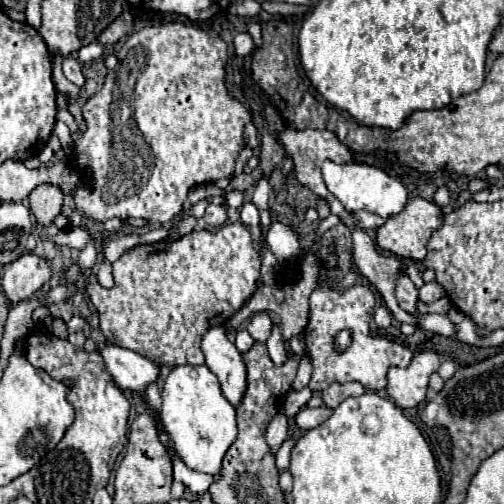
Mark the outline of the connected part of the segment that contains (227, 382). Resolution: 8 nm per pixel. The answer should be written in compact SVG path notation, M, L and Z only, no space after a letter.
M221 325L211 327L203 335L201 349L205 353L207 367L219 377L223 395L233 407L237 407L247 391L247 367L243 365L239 349L227 339Z

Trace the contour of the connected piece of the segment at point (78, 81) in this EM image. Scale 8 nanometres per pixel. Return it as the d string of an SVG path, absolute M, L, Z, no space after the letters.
M65 57L65 61L63 61L63 73L65 73L65 77L71 83L75 83L77 87L83 87L85 77L81 73L81 63L75 57Z

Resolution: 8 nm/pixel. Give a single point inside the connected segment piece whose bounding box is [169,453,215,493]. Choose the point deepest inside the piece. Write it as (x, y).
(197, 482)

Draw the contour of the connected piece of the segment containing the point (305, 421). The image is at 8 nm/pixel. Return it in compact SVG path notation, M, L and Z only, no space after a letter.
M321 405L317 409L311 409L311 407L305 407L303 411L299 411L295 415L295 423L299 429L313 429L315 425L321 425L323 421L327 421L327 417L331 417L333 409Z

